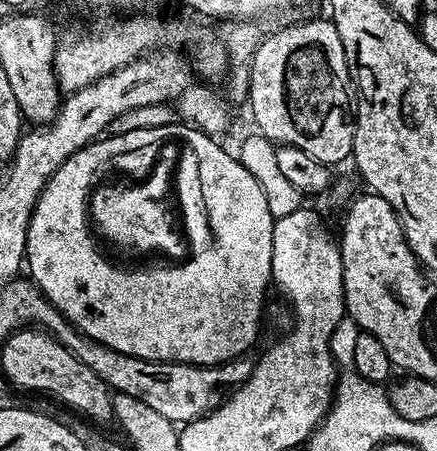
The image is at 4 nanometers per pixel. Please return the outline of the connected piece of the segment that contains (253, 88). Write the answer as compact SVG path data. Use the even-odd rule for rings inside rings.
M323 18L287 26L268 38L266 35L260 41L249 63L251 74L247 78L246 101L251 102L251 114L255 117L254 129L264 134L270 142L301 148L301 152L313 156L319 162L336 164L351 158L356 111L353 109L353 79L351 71L347 69L341 36L337 36L334 22Z

